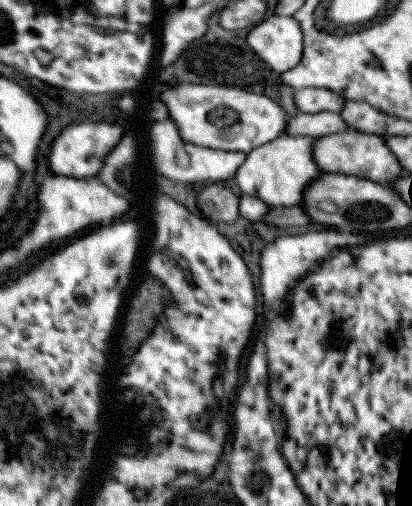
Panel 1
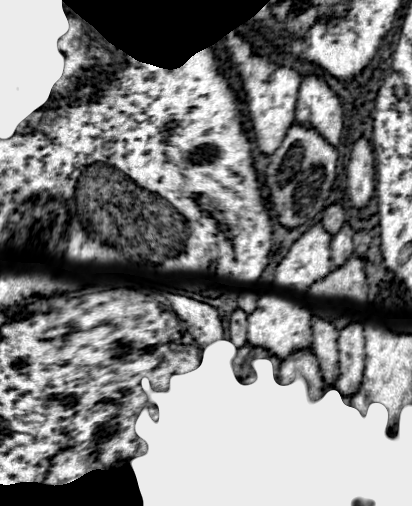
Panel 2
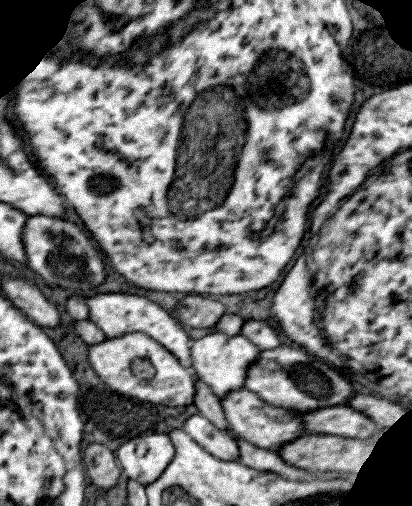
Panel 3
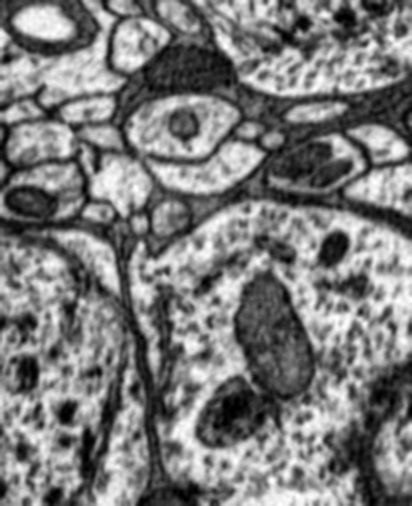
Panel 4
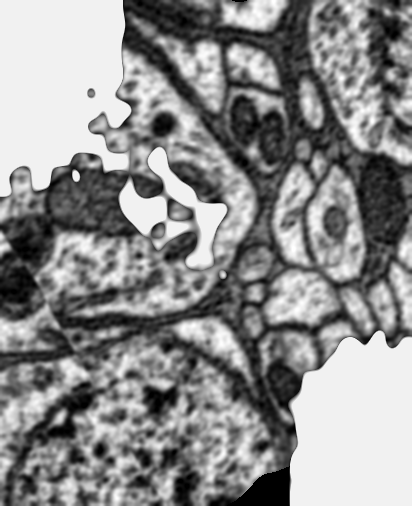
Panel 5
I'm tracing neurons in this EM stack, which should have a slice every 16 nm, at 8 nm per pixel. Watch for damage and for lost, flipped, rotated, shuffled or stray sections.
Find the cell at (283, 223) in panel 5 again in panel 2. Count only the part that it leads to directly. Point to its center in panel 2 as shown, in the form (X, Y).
(301, 264)

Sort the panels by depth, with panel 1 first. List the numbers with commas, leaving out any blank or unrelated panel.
1, 5, 2, 4, 3

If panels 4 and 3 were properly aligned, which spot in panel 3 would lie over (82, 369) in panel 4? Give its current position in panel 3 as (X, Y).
(385, 220)

